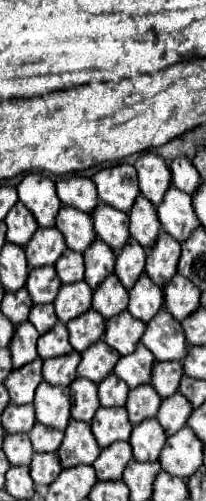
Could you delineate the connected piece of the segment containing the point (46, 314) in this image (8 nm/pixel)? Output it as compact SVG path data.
M34 305L30 311L30 323L38 329L40 335L48 333L58 323L54 305Z

